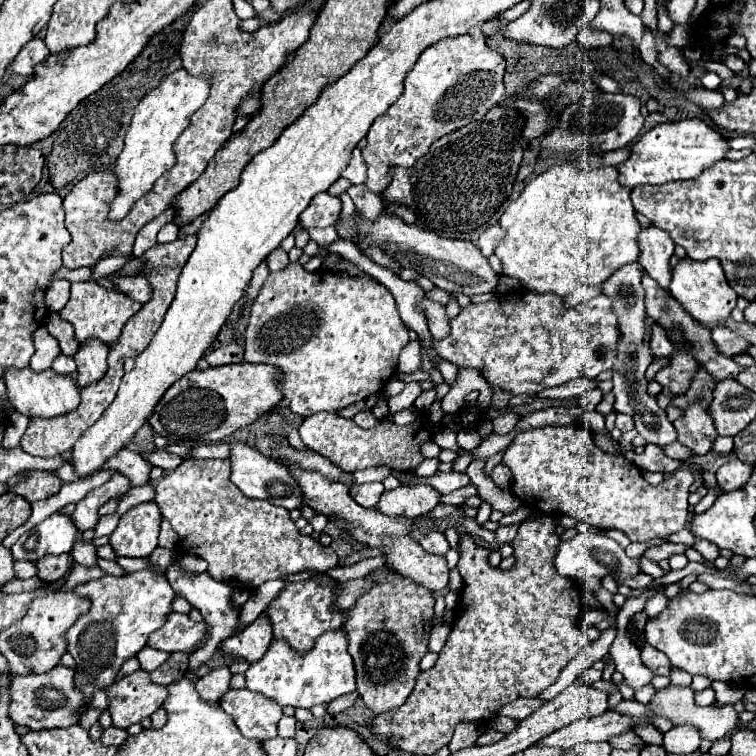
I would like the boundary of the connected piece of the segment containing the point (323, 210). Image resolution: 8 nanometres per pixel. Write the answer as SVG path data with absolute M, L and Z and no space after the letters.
M317 194L299 218L301 228L325 228L337 224L341 214L341 200L331 194Z

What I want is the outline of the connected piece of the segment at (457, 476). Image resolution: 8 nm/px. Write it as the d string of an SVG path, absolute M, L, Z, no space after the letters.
M437 472L437 474L431 476L431 478L421 478L421 476L417 476L417 482L433 486L433 488L435 488L437 492L441 492L441 494L449 494L449 492L461 488L461 486L473 484L471 478L469 478L467 474L461 474L461 472L449 472L449 474Z

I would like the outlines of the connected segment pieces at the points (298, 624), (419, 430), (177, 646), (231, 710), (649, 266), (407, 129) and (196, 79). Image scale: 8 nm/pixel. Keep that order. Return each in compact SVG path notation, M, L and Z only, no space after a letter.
M311 580L289 584L265 610L273 624L273 638L285 638L295 650L307 652L313 648L317 636L343 626L343 614L333 606L333 588L335 586L317 586Z
M317 412L301 422L299 436L305 446L321 452L345 472L357 472L371 466L389 466L393 470L413 472L425 460L425 456L421 454L421 444L431 440L441 428L445 428L443 422L431 422L425 416L419 416L415 422L405 426L391 420L379 420L377 426L365 430L357 426L351 418L343 418L331 412Z
M171 612L165 618L165 624L149 636L149 646L157 650L165 650L169 654L173 652L193 652L197 644L201 644L207 636L207 624L205 622L193 622L189 614Z
M229 690L221 700L221 708L233 716L245 738L263 742L277 736L277 722L281 720L283 712L275 700L251 690Z
M651 226L641 230L639 234L639 264L643 270L663 288L669 290L671 282L671 266L669 258L673 254L673 240L667 236L667 232Z
M469 34L451 36L425 48L405 78L401 98L383 116L377 116L367 132L367 146L363 148L367 162L365 186L379 194L389 184L391 166L413 166L437 138L471 120L481 120L493 104L505 100L503 76L505 56L491 50L483 36L477 40Z
M175 70L167 74L135 108L129 132L125 136L125 148L119 154L113 172L117 172L119 178L119 196L111 204L109 218L121 220L135 200L139 200L157 178L161 178L167 170L175 166L175 154L173 154L173 142L179 138L179 134L189 126L191 116L195 110L199 110L211 90L211 78L209 76L191 76L185 70Z

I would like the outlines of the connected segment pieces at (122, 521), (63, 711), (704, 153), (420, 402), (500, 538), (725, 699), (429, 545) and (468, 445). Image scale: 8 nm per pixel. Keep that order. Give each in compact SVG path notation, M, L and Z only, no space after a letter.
M145 502L133 506L119 518L115 532L109 536L109 544L117 556L145 558L157 548L161 514L157 502Z
M55 666L49 672L43 674L29 674L29 676L15 676L11 678L9 686L9 718L19 724L27 726L31 730L45 730L45 728L67 728L77 724L81 712L79 708L83 706L83 694L75 690L73 684L73 668L65 666Z
M701 118L659 124L631 146L631 158L619 164L619 182L635 188L641 184L665 184L669 180L697 178L705 168L725 160L731 152L727 138Z
M431 388L431 390L425 390L425 392L421 392L421 396L415 400L415 406L419 408L419 410L427 410L431 404L433 404L433 400L435 400L435 388Z
M513 524L513 526L501 526L497 532L495 532L495 536L497 536L497 542L499 544L511 544L513 540L515 540L515 536L517 536L517 524Z
M713 681L711 684L716 693L716 700L721 704L735 704L744 697L745 689L737 688L733 683L729 686L724 681Z
M431 530L429 534L425 534L425 538L419 544L421 544L421 548L427 554L441 554L441 556L445 556L449 552L449 542L447 542L445 534L437 532L437 530Z
M460 429L457 432L457 443L465 450L473 450L481 440L479 434L474 429Z

